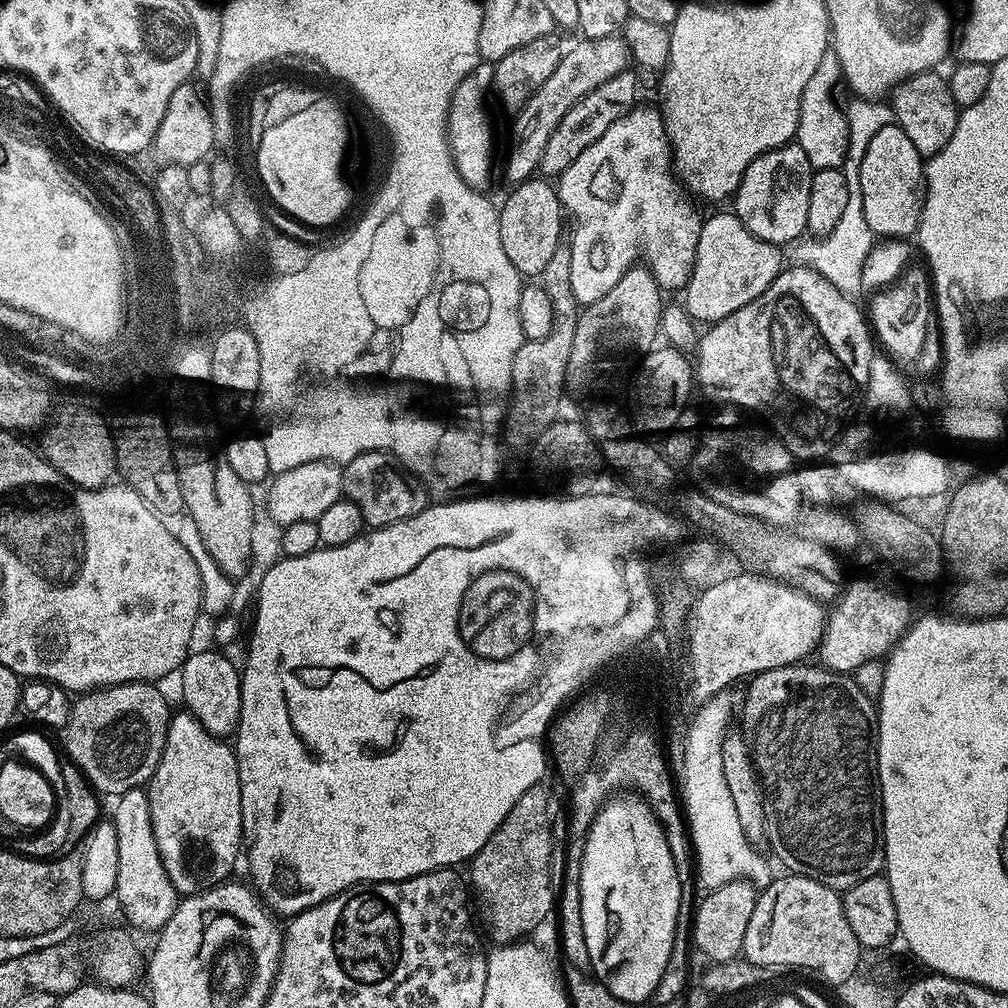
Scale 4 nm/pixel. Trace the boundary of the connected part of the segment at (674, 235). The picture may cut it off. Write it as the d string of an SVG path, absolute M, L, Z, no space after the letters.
M637 106L630 109L622 118L618 118L618 122L614 122L614 126L610 126L610 130L606 130L606 134L602 134L602 138L598 138L598 142L586 146L586 150L582 150L582 154L578 154L578 158L574 158L574 162L558 177L558 191L565 213L570 217L571 223L572 220L576 223L576 229L573 230L572 237L570 237L572 245L572 253L570 254L570 286L574 289L574 298L580 305L593 304L595 300L602 298L602 294L614 290L618 278L622 278L624 274L634 267L637 261L639 261L636 260L639 256L645 260L641 261L650 269L654 279L660 283L661 289L676 288L676 290L682 290L688 284L688 279L692 277L692 271L696 262L696 247L700 237L702 215L700 216L695 202L691 200L693 197L690 195L688 188L684 186L680 176L674 171L672 145L669 143L668 131L665 128L664 117L659 107L643 108L643 106Z

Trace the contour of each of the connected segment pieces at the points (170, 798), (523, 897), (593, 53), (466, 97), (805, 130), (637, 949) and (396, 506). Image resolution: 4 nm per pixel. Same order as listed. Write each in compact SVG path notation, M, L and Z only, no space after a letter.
M180 710L180 713L173 715L168 722L168 733L166 742L162 750L162 758L158 762L156 772L146 785L148 794L148 805L150 806L150 822L154 828L154 842L158 844L158 854L162 858L162 866L174 886L174 890L181 897L197 896L208 888L215 888L216 885L225 883L232 872L232 867L236 864L236 859L242 856L242 802L240 801L240 779L238 778L238 762L236 754L231 743L225 742L221 737L211 736L203 726L186 710Z
M543 783L536 784L502 818L498 830L490 834L486 846L478 850L478 854L472 857L472 880L470 876L470 888L474 893L474 900L480 903L480 916L484 919L486 927L492 931L492 936L500 944L511 944L525 939L527 932L532 932L548 915L553 915L557 907L558 893L561 884L566 877L565 848L568 838L568 817L565 805L560 805L560 800L544 788Z
M619 35L593 40L580 38L577 41L569 52L567 49L561 55L554 74L550 74L550 78L546 78L546 82L538 86L538 90L526 102L526 106L522 106L519 112L515 113L512 141L508 144L508 165L504 168L509 185L515 186L524 180L533 179L540 164L542 150L550 140L550 134L554 134L558 122L566 118L566 110L570 110L570 106L574 106L586 94L590 94L629 67L630 51Z
M482 62L454 90L452 105L448 108L448 147L452 150L452 161L458 174L470 187L487 189L492 176L492 124L488 121L488 104L484 99L493 87L491 63Z
M828 51L818 62L810 82L806 82L806 90L802 90L802 102L798 114L795 143L806 150L806 158L810 158L813 169L843 168L846 150L848 149L848 113L836 101L836 87L841 87L842 73L835 51Z
M634 794L616 796L609 804L604 802L599 805L588 825L581 858L580 884L582 929L590 952L591 973L611 996L624 1001L625 1005L651 1001L652 992L666 970L674 945L680 906L680 879L664 828L647 800Z
M363 452L358 454L340 473L343 499L354 502L362 510L362 518L369 529L385 528L394 522L402 522L418 514L430 503L429 493L423 484L387 452Z

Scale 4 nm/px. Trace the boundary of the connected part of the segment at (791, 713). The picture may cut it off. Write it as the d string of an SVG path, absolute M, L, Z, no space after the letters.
M801 662L775 668L769 672L760 672L751 677L748 697L744 700L745 737L753 738L750 744L750 755L756 766L756 774L760 778L760 787L764 790L764 814L766 817L766 840L772 843L772 852L785 864L787 871L793 876L805 876L814 882L822 882L822 886L830 886L837 890L847 890L858 886L858 882L866 882L866 878L879 876L884 872L884 803L880 793L880 775L876 765L876 738L878 735L878 708L874 700L868 697L856 685L851 675L833 672L823 666L815 668L812 662Z

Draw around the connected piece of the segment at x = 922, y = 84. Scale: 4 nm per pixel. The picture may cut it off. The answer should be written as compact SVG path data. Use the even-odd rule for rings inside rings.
M933 70L911 76L909 80L903 80L890 96L894 123L906 130L906 138L914 142L914 150L918 150L918 154L925 158L938 154L942 146L954 138L954 126L958 126L961 113L954 102L954 94L950 94L947 79L938 73Z

